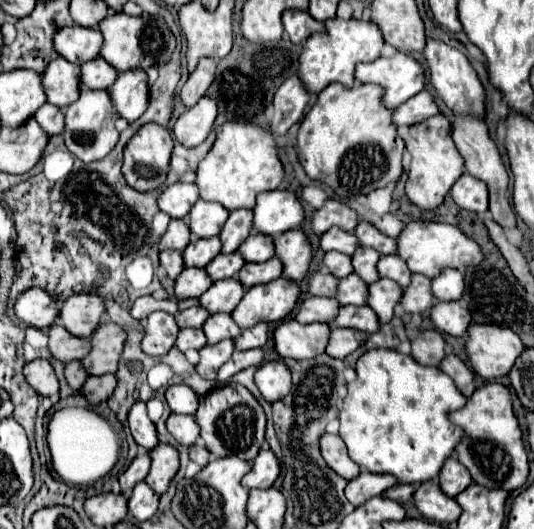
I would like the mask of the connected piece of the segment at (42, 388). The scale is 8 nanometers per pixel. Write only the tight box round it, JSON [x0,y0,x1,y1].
[23,360,59,396]

